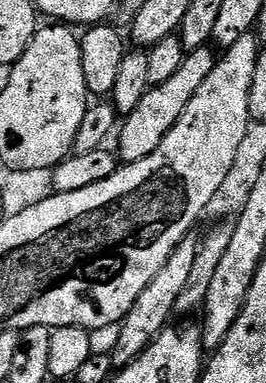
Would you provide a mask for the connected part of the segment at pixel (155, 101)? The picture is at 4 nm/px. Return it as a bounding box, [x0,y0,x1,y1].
[115,48,218,163]

